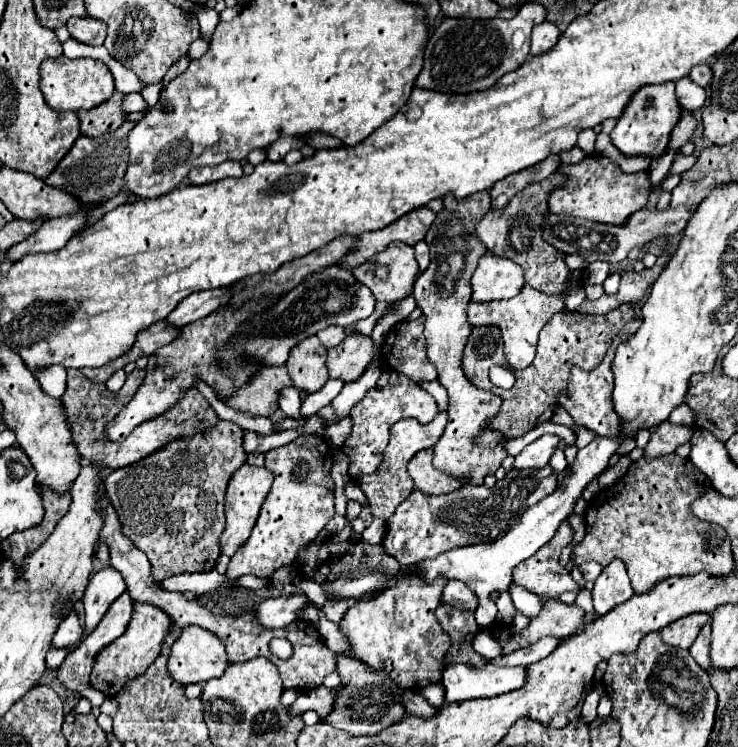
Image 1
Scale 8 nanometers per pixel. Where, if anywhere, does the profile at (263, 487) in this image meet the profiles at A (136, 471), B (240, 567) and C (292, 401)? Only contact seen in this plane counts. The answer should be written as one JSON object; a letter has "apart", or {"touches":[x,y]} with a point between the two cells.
{"A":{"touches":[224,507]},"B":{"touches":[259,511]},"C":"apart"}

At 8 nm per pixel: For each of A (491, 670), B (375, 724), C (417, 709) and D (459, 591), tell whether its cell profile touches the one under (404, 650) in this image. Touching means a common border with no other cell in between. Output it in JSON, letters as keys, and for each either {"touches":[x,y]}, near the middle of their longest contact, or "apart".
{"A":{"touches":[442,673]},"B":{"touches":[368,664]},"C":{"touches":[411,689]},"D":{"touches":[442,591]}}

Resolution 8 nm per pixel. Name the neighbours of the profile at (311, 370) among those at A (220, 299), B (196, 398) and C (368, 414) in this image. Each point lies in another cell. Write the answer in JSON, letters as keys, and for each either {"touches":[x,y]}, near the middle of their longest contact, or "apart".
{"A":"apart","B":"apart","C":"apart"}

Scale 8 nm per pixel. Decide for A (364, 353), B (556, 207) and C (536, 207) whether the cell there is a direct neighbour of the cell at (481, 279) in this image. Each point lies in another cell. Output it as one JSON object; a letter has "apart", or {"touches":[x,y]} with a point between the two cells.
{"A":"apart","B":"apart","C":{"touches":[513,262]}}

